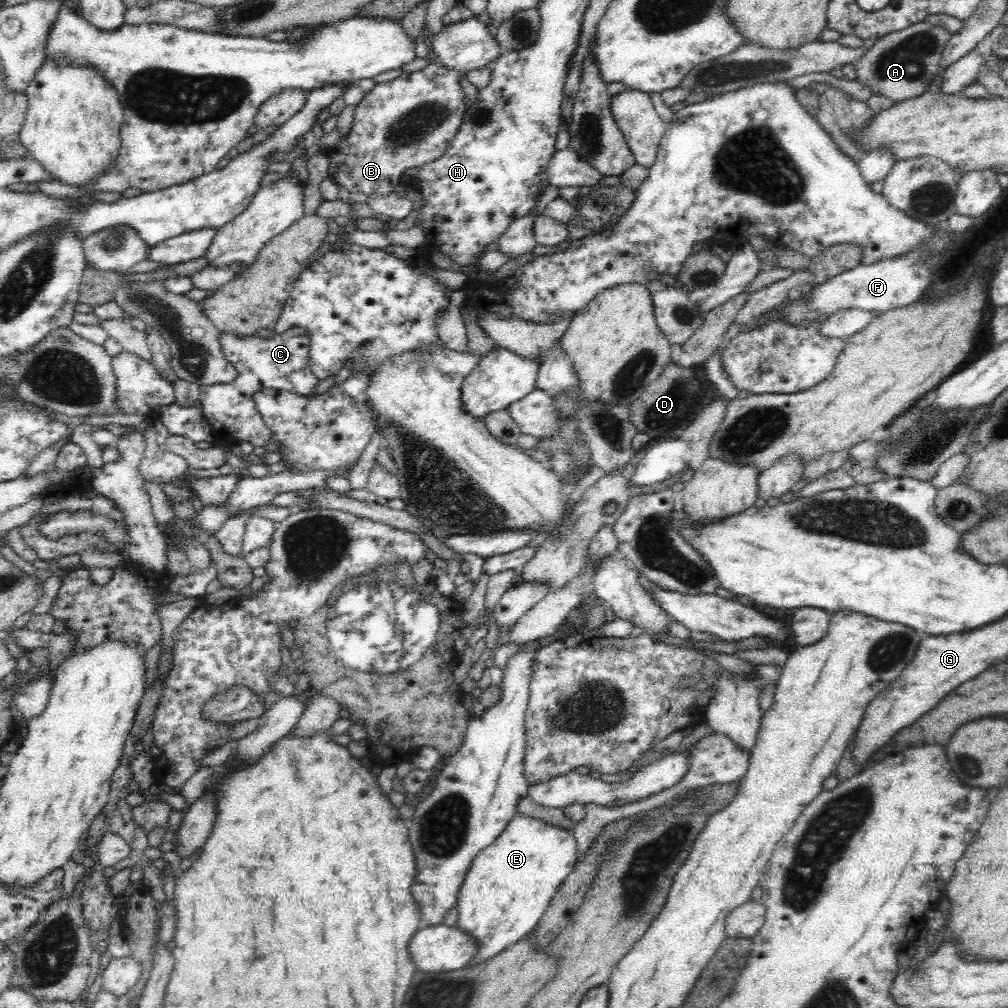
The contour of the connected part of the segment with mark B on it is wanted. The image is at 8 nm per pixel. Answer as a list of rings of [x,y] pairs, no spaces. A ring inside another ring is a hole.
[[[431,62],[422,70],[413,73],[402,73],[394,80],[376,83],[355,106],[353,122],[344,138],[340,138],[333,146],[322,150],[328,157],[327,176],[338,187],[364,195],[367,198],[378,198],[397,194],[401,185],[406,184],[404,174],[411,168],[434,162],[449,147],[460,128],[466,107],[466,95],[460,84],[467,72],[454,71]]]

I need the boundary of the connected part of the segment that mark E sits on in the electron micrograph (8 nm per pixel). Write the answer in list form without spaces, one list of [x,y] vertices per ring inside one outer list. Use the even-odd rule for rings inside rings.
[[[515,815],[495,842],[472,859],[468,873],[460,886],[456,904],[458,909],[456,928],[474,938],[478,945],[476,954],[462,969],[466,970],[468,967],[489,961],[530,934],[548,909],[551,899],[559,890],[559,885],[572,873],[578,857],[576,841],[568,831],[548,825],[540,819]]]

